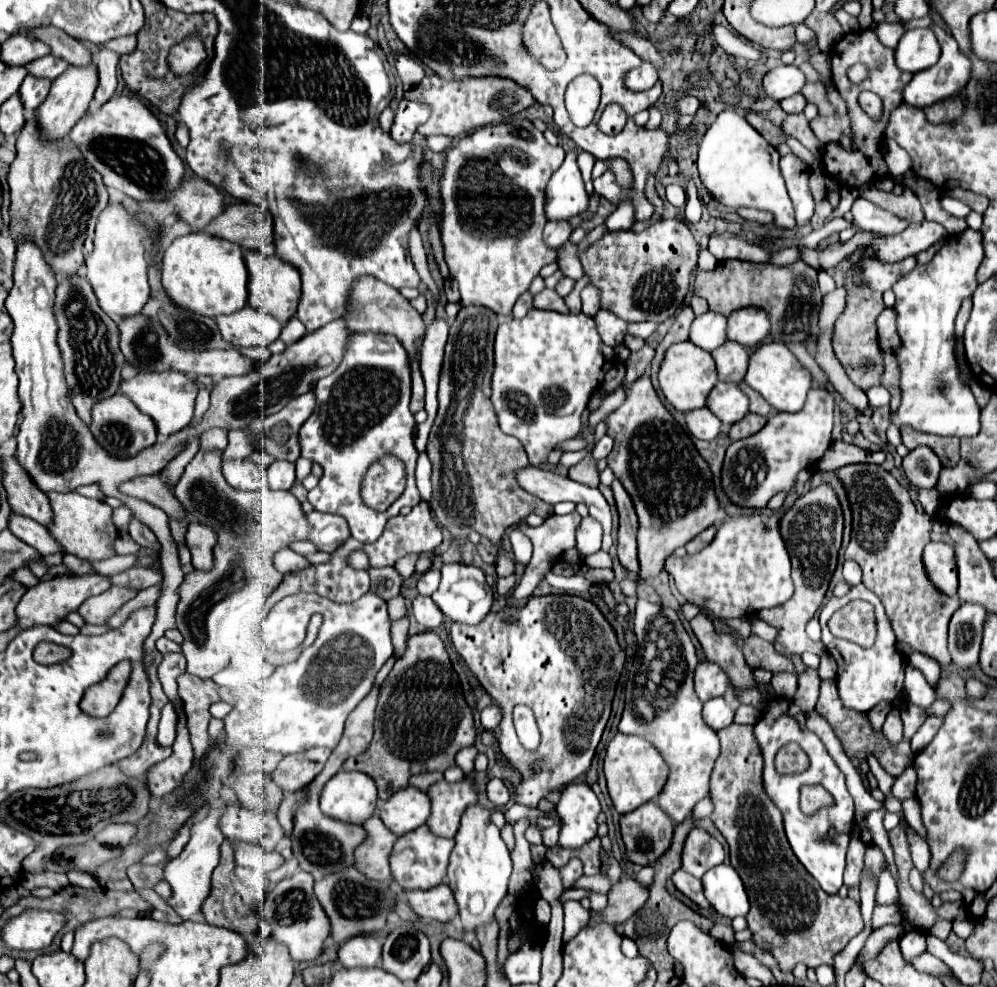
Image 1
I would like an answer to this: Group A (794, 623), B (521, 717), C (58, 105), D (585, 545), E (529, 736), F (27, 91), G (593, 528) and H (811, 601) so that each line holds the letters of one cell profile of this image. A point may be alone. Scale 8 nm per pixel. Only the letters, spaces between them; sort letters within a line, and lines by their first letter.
A H
B E
C
D G
F

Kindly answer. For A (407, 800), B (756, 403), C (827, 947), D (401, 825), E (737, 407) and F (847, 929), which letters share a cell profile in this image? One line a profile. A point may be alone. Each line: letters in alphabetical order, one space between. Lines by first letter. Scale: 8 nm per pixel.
A D
B
C F
E

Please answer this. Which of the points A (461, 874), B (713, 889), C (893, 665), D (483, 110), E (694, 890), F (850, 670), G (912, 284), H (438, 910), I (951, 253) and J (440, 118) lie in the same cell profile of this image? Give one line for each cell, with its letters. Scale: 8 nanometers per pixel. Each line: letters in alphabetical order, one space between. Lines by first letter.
A
B
C F
D J
E
G I
H

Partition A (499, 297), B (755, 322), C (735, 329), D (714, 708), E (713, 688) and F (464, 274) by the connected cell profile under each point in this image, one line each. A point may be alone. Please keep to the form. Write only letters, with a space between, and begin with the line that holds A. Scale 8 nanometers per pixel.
A F
B C
D
E

